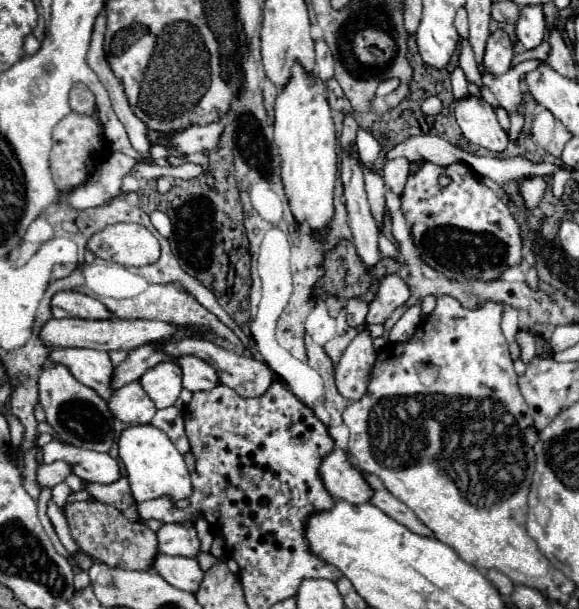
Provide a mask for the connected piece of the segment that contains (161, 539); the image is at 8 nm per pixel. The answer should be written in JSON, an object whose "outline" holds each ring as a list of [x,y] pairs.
{"outline":[[[162,524],[156,530],[158,536],[158,550],[170,556],[186,556],[196,558],[200,552],[200,542],[196,538],[194,528],[186,528],[180,524]]]}

